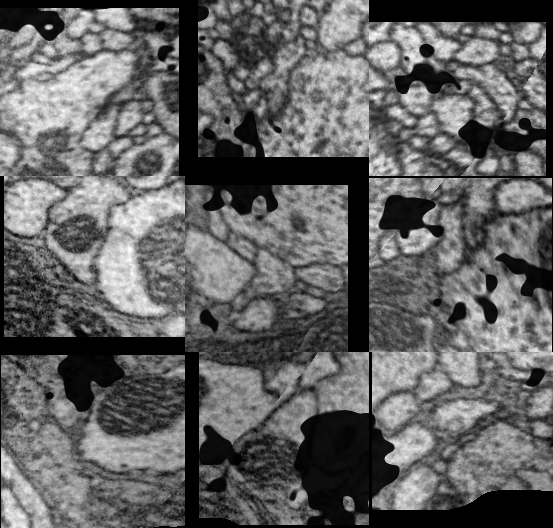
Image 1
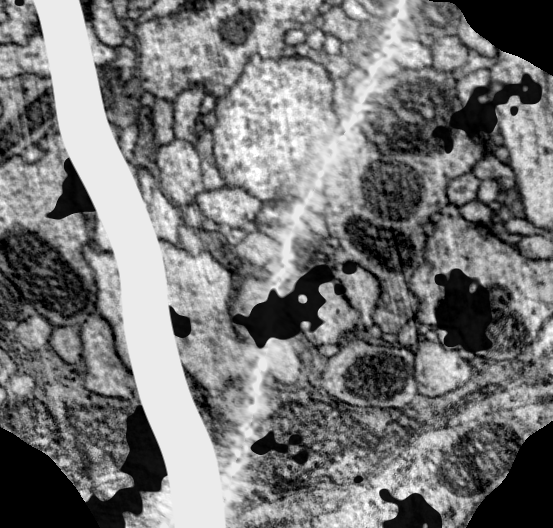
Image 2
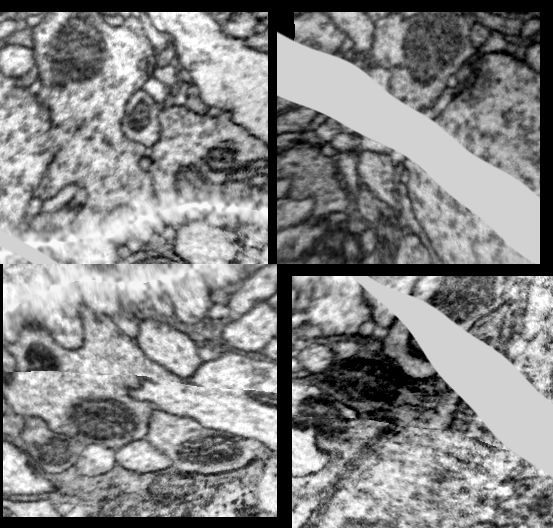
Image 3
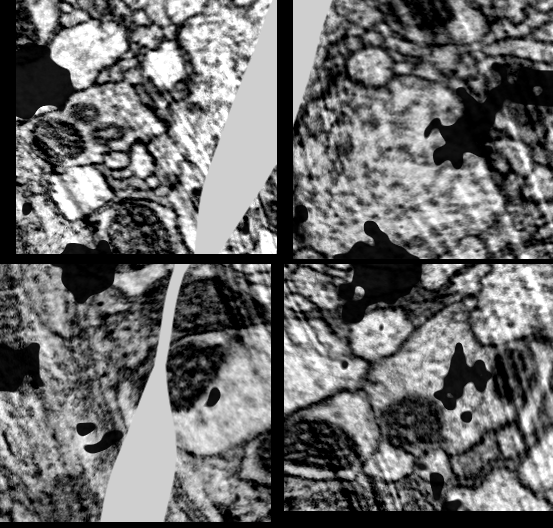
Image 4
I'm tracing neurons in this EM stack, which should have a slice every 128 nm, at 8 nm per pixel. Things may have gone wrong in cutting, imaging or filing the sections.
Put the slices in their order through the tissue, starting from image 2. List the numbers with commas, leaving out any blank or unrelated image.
2, 3, 4, 1

